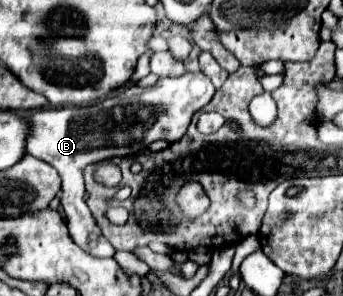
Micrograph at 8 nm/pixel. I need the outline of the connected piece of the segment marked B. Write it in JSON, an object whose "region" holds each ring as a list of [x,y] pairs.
{"region":[[[186,72],[180,78],[158,80],[150,92],[138,88],[136,84],[128,84],[128,88],[118,96],[110,96],[98,104],[40,110],[28,118],[28,154],[48,162],[58,170],[62,178],[62,208],[66,214],[66,224],[82,250],[88,250],[98,258],[112,258],[116,252],[112,244],[102,236],[84,202],[82,170],[92,162],[136,154],[156,140],[180,140],[186,134],[192,116],[212,100],[214,92],[216,88],[202,72]]]}

